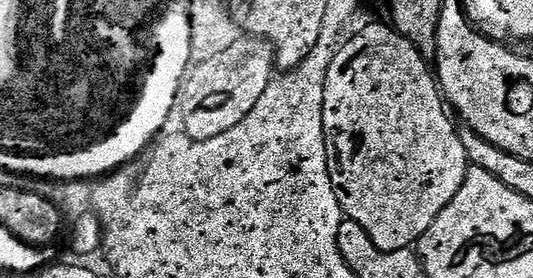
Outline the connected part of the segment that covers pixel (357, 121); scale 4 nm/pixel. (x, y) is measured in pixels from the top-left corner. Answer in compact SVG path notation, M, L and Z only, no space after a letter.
M387 22L372 23L369 27L362 28L353 39L347 39L345 38L339 44L334 61L330 61L330 69L326 73L326 85L324 86L322 129L324 130L324 144L328 158L328 176L332 182L338 205L345 216L358 225L362 225L366 237L370 237L370 241L374 241L374 245L378 249L402 251L419 244L426 229L430 229L430 225L434 225L438 213L442 213L442 209L446 209L446 205L450 205L450 201L454 201L458 189L462 189L462 181L466 177L470 164L466 157L466 149L462 149L457 124L455 122L452 124L448 120L449 112L446 110L445 100L440 94L433 68L430 66L429 60L423 59L416 46L410 41L406 41L406 37L402 37Z

